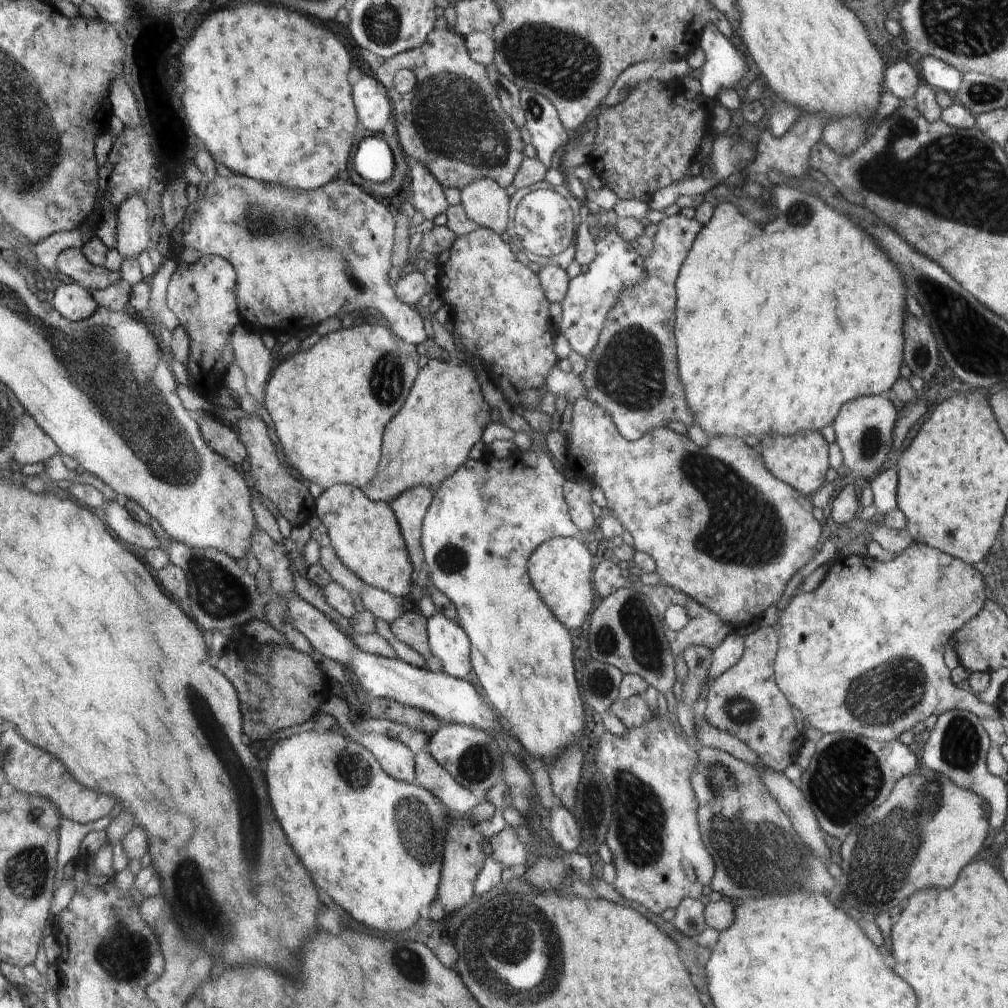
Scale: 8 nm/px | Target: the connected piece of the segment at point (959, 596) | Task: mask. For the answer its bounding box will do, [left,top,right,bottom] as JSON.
[775,543,1000,743]

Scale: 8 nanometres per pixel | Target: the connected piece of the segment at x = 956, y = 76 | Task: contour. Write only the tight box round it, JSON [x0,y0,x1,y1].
[920,55,962,95]

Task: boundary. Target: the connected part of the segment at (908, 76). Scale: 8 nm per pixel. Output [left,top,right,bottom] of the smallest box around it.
[884,61,918,99]

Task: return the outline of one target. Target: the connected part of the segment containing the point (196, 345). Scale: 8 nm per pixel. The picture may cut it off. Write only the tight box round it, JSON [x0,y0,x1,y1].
[168,255,241,402]

